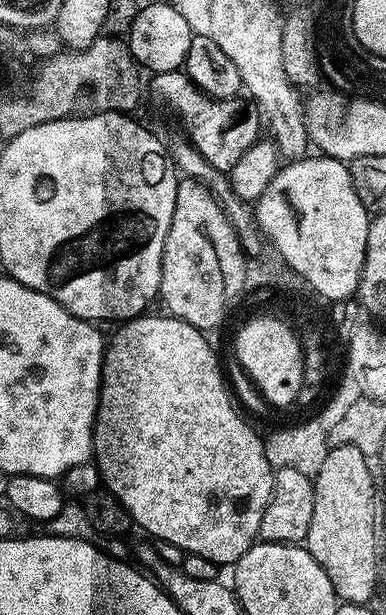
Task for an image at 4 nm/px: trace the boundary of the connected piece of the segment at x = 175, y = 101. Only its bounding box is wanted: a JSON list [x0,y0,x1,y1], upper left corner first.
[149,70,262,173]

